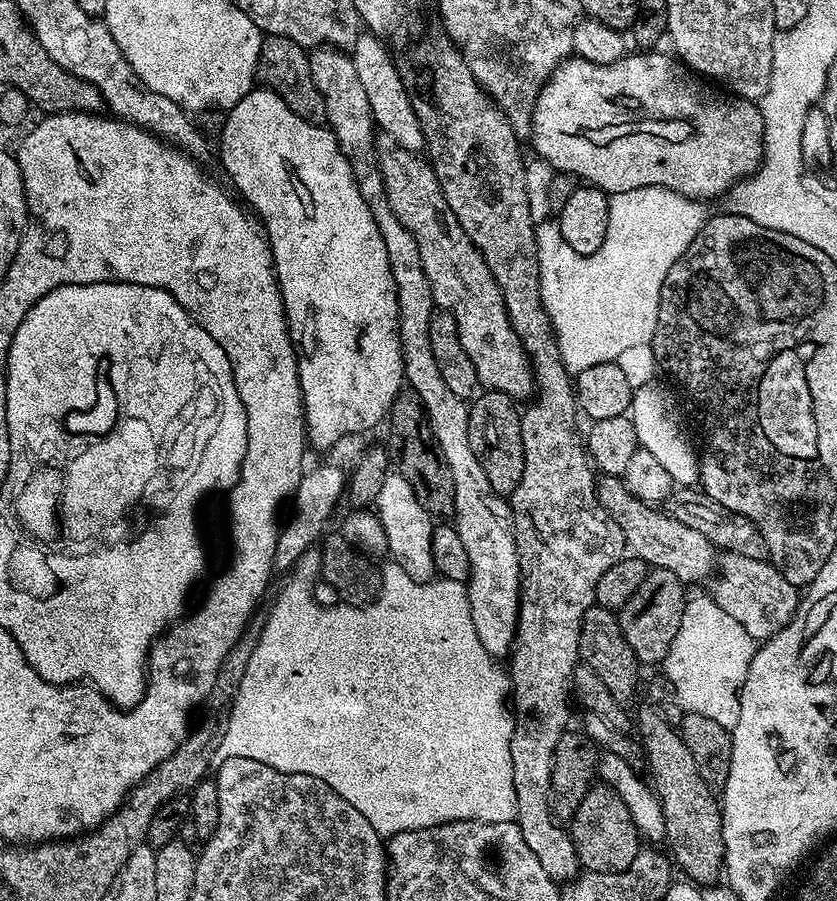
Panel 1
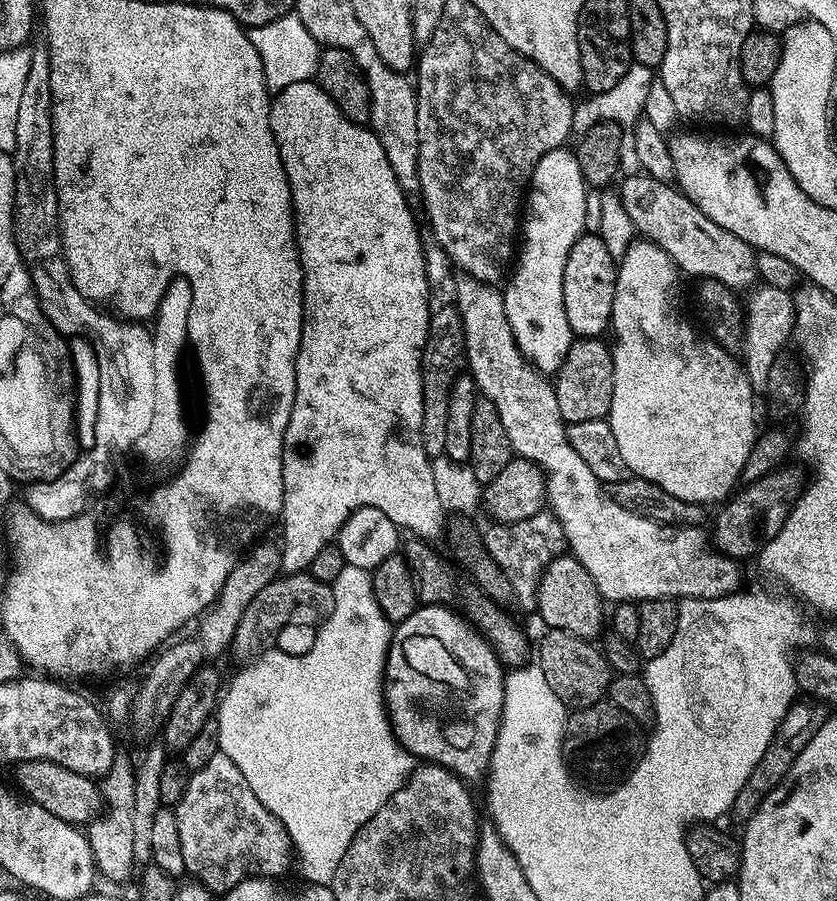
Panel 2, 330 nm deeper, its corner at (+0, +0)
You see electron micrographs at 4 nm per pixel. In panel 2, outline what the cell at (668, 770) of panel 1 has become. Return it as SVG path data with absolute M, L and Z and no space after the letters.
M571 554L553 556L552 561L545 566L543 574L540 575L540 585L536 587L535 611L540 612L541 618L549 624L547 627L552 630L571 632L572 635L580 636L589 642L595 641L597 639L595 636L599 637L605 631L603 628L606 628L604 607L606 607L606 601L594 586L594 578L586 574L586 566L582 566L582 562L578 562Z

